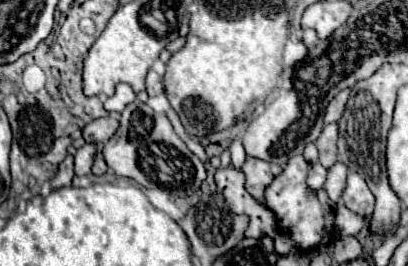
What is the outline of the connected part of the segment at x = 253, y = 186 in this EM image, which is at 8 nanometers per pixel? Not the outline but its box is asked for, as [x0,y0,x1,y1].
[242,158,280,204]

